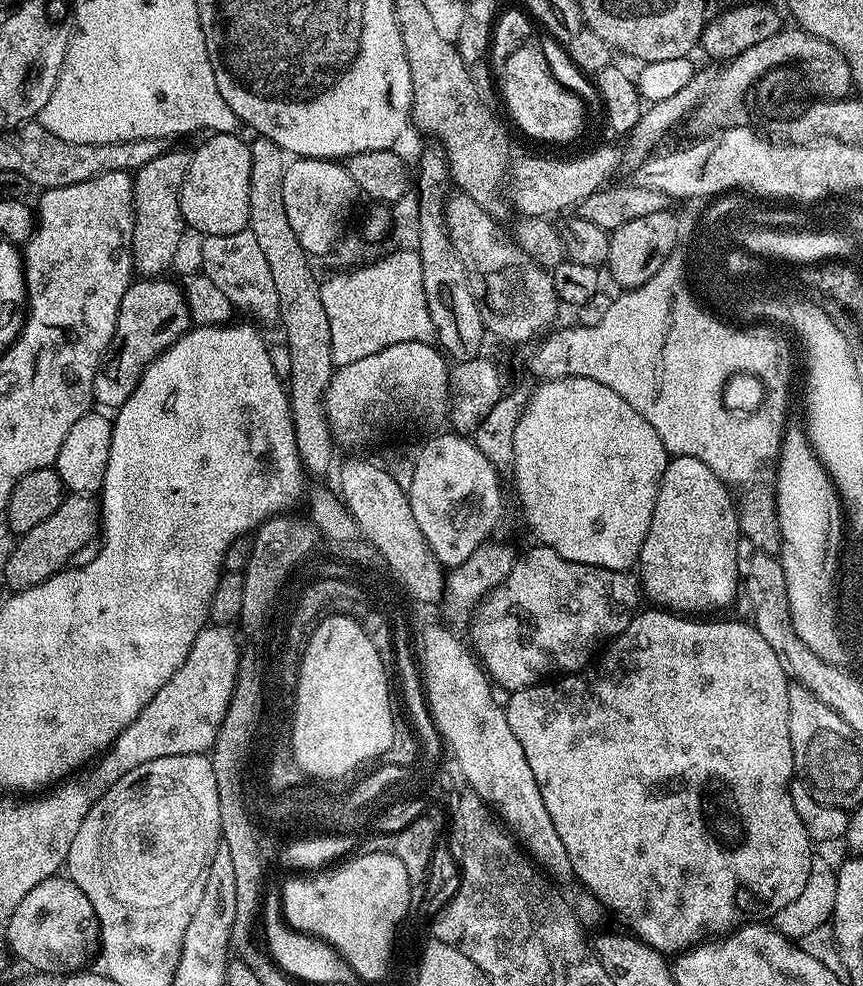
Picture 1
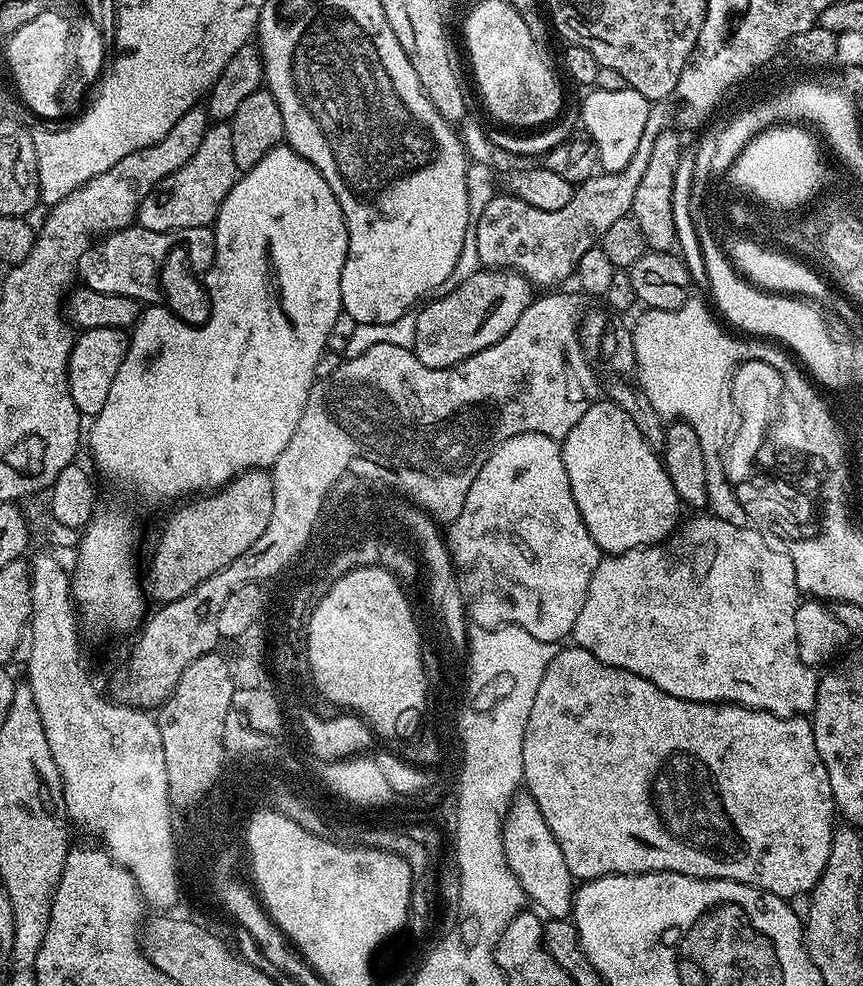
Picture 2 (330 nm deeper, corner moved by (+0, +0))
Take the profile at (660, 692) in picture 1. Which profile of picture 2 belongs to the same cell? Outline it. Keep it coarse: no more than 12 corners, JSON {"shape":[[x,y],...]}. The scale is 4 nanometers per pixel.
{"shape":[[561,647],[523,783],[581,881],[811,893],[811,719]]}

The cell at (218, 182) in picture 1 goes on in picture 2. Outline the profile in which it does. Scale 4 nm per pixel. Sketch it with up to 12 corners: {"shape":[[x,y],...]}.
{"shape":[[232,125],[140,203],[139,227],[207,228],[238,179]]}

